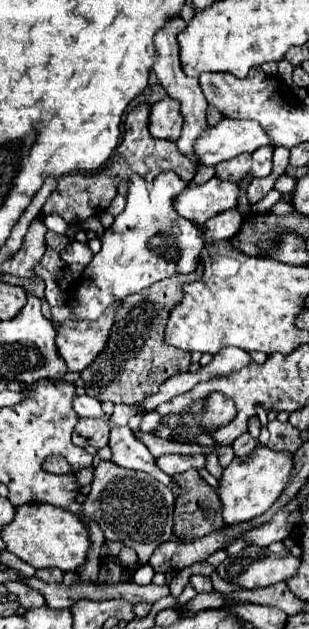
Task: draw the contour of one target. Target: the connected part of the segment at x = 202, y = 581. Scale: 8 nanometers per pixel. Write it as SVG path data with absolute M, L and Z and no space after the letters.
M195 574L195 576L191 576L191 578L189 578L189 584L191 584L191 586L193 586L197 592L215 592L211 578L207 578L207 576L201 576L201 574Z

